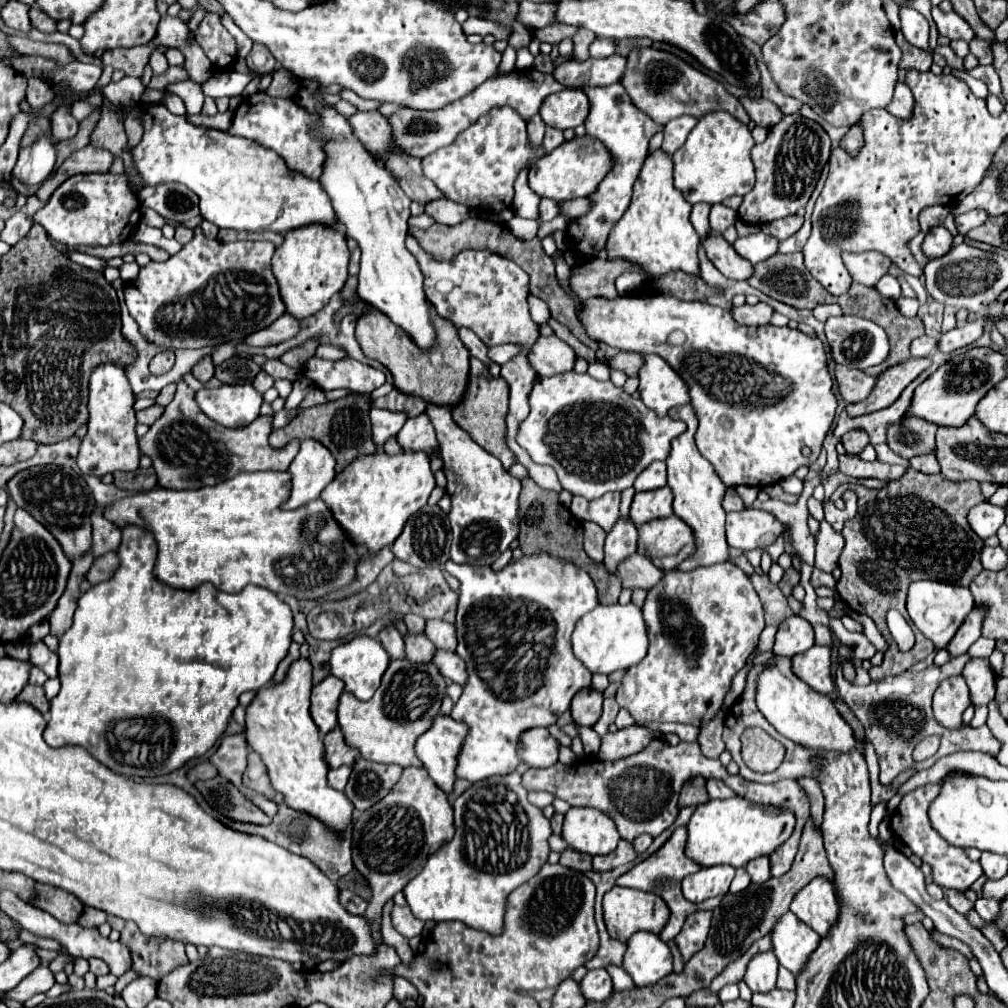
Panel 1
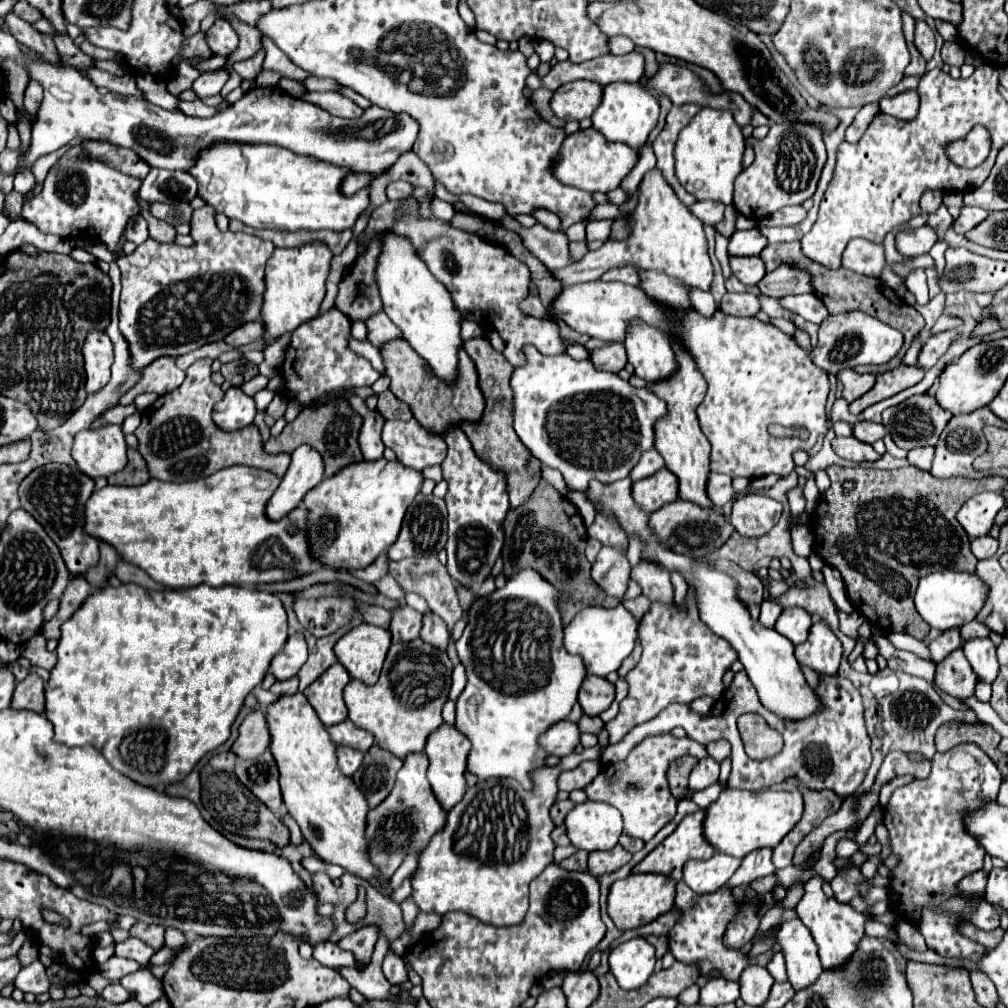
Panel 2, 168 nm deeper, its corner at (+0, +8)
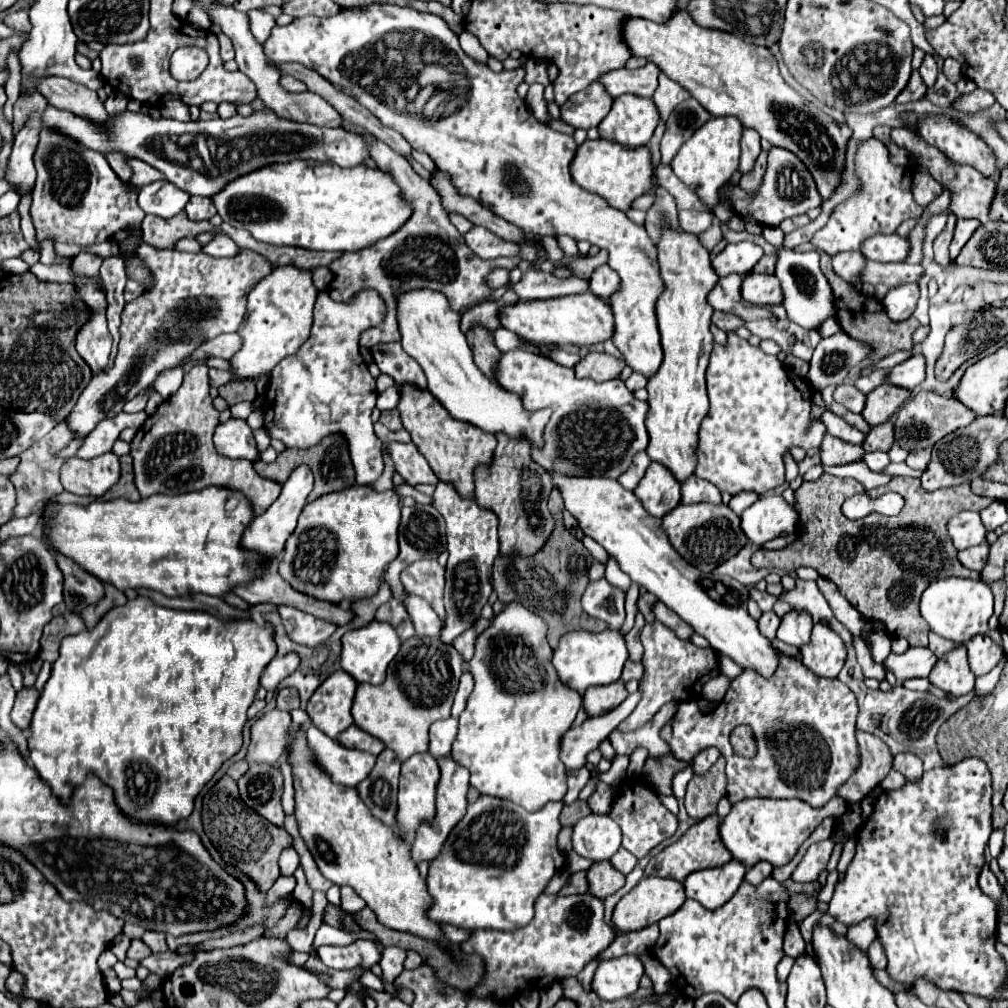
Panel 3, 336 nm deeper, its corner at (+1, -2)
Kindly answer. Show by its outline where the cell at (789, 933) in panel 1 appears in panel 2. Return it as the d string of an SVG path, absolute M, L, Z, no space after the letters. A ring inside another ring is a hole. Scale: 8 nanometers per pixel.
M789 919L781 925L777 945L787 961L789 983L795 991L817 981L823 967L819 963L819 953L815 951L815 939L811 939L811 931L807 931L799 919Z

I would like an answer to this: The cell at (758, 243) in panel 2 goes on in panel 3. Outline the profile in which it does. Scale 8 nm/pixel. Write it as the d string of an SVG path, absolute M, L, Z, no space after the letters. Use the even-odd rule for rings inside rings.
M748 241L734 243L734 245L726 245L726 249L712 259L712 267L718 273L718 277L726 277L730 273L746 275L752 271L752 267L762 255L764 251L754 243Z

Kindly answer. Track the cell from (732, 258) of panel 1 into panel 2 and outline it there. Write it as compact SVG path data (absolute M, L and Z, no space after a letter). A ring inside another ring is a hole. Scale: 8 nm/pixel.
M729 257L733 275L747 285L755 285L765 275L765 265L761 257Z

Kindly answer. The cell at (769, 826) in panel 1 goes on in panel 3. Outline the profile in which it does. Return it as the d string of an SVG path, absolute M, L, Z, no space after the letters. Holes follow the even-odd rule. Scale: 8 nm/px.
M840 797L830 799L820 809L810 807L806 805L806 801L800 799L744 799L734 803L730 815L722 819L720 837L734 859L742 861L746 867L752 867L758 861L768 861L774 867L782 867L792 861L800 845L826 817L840 819L846 811L848 803Z

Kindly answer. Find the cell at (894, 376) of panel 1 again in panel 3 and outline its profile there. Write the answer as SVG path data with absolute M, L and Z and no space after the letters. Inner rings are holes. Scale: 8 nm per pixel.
M880 385L872 393L868 393L868 401L862 415L872 427L882 425L894 413L898 413L898 409L904 405L908 397L910 393L906 389L898 389L894 385Z

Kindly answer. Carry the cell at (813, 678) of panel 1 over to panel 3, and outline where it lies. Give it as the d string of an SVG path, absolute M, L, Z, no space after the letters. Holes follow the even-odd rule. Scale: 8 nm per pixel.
M816 623L810 643L800 647L802 663L818 677L838 677L846 661L846 645L828 625Z

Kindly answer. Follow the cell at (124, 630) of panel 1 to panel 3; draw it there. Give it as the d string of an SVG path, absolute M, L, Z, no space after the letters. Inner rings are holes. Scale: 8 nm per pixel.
M140 595L132 601L128 601L124 607L116 607L110 613L106 613L98 625L92 631L82 631L78 635L62 639L60 645L60 657L52 665L52 675L46 681L42 695L38 699L38 707L32 717L30 725L30 737L28 737L28 749L30 749L30 761L34 769L38 771L40 779L50 785L52 793L56 797L70 797L70 789L76 789L84 783L88 775L98 777L104 781L104 785L114 789L114 801L118 809L130 817L138 825L166 825L174 827L178 821L186 819L194 809L194 797L202 791L202 787L214 777L214 773L222 767L222 763L230 757L234 757L242 747L242 727L246 723L246 711L252 705L256 691L260 687L260 675L264 667L272 661L276 655L276 643L274 635L270 631L270 625L258 625L252 619L248 621L220 621L208 613L186 613L186 611L174 611L156 605L150 597Z

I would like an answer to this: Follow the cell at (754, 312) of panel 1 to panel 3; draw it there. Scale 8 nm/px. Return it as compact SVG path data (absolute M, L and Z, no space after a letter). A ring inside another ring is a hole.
M714 313L712 315L712 325L716 325L718 329L722 329L722 331L736 331L738 327L742 327L744 325L744 321L740 319L740 317L736 317L736 315L730 315L730 313Z

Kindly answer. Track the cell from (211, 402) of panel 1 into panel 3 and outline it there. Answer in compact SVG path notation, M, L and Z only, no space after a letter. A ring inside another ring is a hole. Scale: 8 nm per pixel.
M240 419L220 423L214 433L214 445L220 455L230 459L248 459L252 463L258 459L258 447L252 429Z

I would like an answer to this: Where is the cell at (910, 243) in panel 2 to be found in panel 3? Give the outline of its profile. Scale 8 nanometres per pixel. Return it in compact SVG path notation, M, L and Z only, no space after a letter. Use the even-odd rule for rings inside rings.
M898 233L874 235L862 243L860 251L868 261L880 261L880 263L904 261L904 257L908 253L908 241L904 237L900 237Z

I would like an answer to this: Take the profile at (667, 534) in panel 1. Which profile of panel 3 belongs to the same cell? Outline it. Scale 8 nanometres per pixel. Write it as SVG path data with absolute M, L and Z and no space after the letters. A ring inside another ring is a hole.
M678 505L664 515L662 529L668 533L670 543L680 557L702 571L714 571L718 565L722 565L722 561L734 557L748 543L740 529L740 517L728 505Z

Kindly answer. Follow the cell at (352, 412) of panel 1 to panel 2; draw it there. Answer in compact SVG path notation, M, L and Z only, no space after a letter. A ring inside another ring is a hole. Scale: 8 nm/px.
M335 399L331 403L325 405L317 405L317 407L307 407L303 409L295 421L287 423L285 429L281 431L281 435L271 437L265 443L265 451L267 453L291 453L297 449L297 445L307 443L311 447L315 447L323 459L325 459L325 475L333 475L339 469L343 469L349 463L357 463L363 459L361 447L359 447L359 431L363 425L363 417L351 407L351 403L347 399Z

